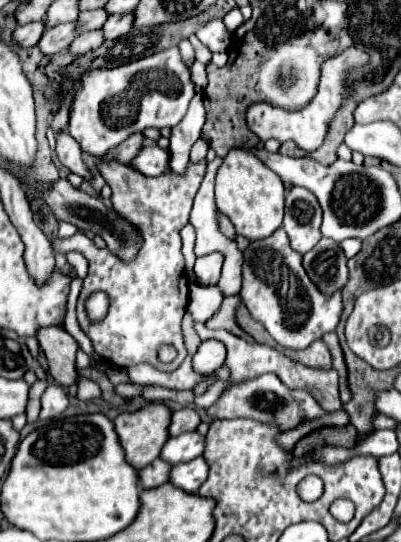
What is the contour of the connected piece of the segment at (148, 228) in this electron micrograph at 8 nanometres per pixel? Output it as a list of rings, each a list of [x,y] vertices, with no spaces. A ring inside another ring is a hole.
[[[100,159],[100,173],[114,193],[112,209],[136,227],[142,237],[138,255],[132,261],[122,261],[108,247],[98,249],[88,237],[82,237],[82,233],[72,235],[70,239],[50,237],[54,253],[68,253],[74,249],[88,259],[88,275],[84,277],[84,287],[76,305],[78,323],[92,341],[94,351],[110,367],[126,369],[130,365],[150,363],[160,371],[174,371],[188,355],[182,335],[182,317],[188,305],[188,275],[184,271],[184,257],[180,251],[180,229],[188,223],[192,199],[204,171],[206,161],[200,161],[196,165],[190,163],[184,175],[174,175],[168,171],[160,177],[142,177],[142,173],[134,173],[134,169],[128,169],[124,163]],[[98,289],[110,295],[110,311],[104,321],[90,323],[84,303],[88,295]],[[162,345],[176,347],[178,355],[172,363],[162,363],[158,359],[158,349]]]

